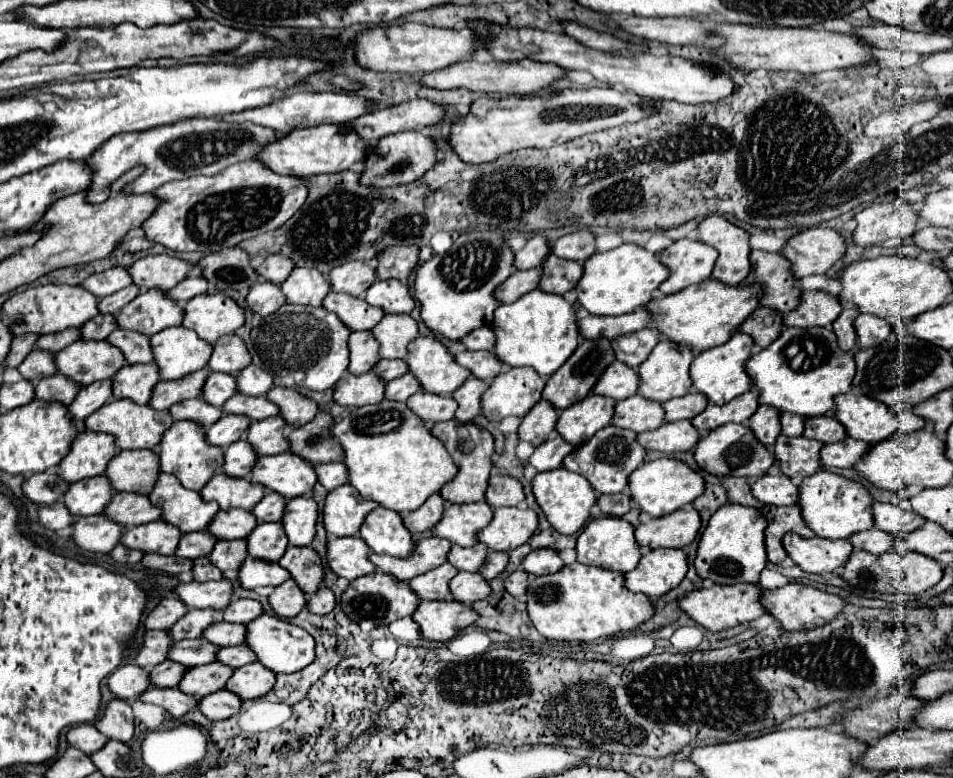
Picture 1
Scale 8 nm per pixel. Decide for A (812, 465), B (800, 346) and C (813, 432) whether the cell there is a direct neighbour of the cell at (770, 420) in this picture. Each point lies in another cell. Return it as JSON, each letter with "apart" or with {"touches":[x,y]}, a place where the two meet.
{"A":{"touches":[776,439]},"B":{"touches":[772,406]},"C":"apart"}

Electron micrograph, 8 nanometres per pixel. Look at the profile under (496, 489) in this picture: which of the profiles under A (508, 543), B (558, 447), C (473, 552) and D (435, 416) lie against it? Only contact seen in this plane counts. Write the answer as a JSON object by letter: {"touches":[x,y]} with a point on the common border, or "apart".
{"A":{"touches":[508,506]},"B":"apart","C":"apart","D":"apart"}

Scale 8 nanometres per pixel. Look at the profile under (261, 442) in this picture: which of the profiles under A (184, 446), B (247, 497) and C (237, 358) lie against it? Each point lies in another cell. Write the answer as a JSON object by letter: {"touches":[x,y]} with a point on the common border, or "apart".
{"A":"apart","B":"apart","C":"apart"}

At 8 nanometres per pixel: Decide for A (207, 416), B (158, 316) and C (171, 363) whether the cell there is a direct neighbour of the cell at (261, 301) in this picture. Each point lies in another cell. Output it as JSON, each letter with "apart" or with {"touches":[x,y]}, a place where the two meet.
{"A":"apart","B":"apart","C":"apart"}

